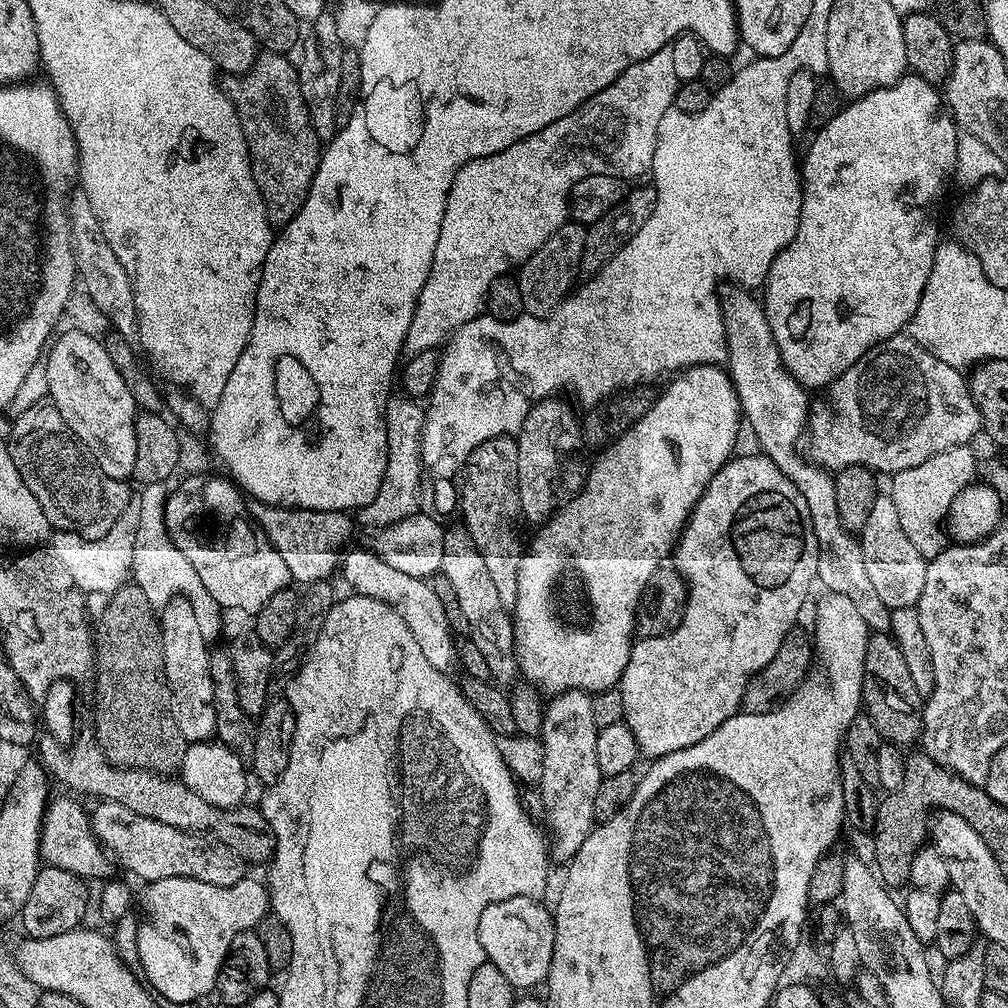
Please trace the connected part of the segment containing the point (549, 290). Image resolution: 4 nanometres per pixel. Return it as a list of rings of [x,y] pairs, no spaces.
[[[566,222],[561,228],[554,230],[550,238],[546,238],[544,245],[525,264],[520,265],[518,283],[522,290],[522,302],[529,313],[549,316],[573,291],[577,283],[576,275],[581,275],[582,272],[580,263],[584,257],[585,231],[585,225],[581,223]]]

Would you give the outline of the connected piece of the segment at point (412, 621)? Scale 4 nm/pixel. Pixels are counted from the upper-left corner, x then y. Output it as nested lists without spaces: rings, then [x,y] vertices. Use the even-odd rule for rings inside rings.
[[[349,547],[338,560],[339,575],[344,575],[345,582],[352,587],[349,589],[355,595],[374,598],[391,606],[406,622],[406,626],[410,626],[410,634],[414,634],[414,642],[418,642],[426,662],[430,662],[434,670],[451,673],[451,668],[455,669],[458,664],[456,640],[451,626],[448,625],[446,610],[442,610],[442,602],[438,594],[434,594],[431,583],[427,579],[419,580],[410,574],[402,574],[402,570],[394,570],[394,566],[377,556],[375,551],[366,552],[362,548],[351,548]]]

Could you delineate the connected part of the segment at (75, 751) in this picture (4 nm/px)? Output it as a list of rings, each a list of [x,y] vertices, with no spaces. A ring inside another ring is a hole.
[[[84,734],[79,738],[81,740],[77,739],[69,752],[64,748],[44,748],[38,756],[39,763],[44,766],[48,776],[55,783],[57,780],[58,783],[65,784],[69,793],[79,794],[81,797],[97,796],[97,801],[121,804],[134,810],[134,814],[166,822],[166,826],[174,826],[183,832],[206,836],[217,844],[230,846],[230,850],[234,850],[234,854],[238,854],[249,865],[264,866],[271,861],[276,850],[276,836],[260,813],[259,807],[210,806],[210,802],[198,798],[198,794],[194,794],[194,790],[190,790],[190,786],[184,784],[183,780],[159,776],[157,772],[146,772],[142,768],[122,768],[111,764],[91,735]]]

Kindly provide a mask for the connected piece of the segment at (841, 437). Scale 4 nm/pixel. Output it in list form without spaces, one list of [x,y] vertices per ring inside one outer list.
[[[907,334],[883,340],[823,389],[821,396],[824,396],[821,400],[813,399],[810,404],[806,444],[808,440],[807,455],[811,463],[825,470],[858,466],[869,468],[874,474],[895,474],[910,470],[910,466],[922,466],[922,462],[926,462],[926,458],[934,458],[934,454],[971,445],[971,440],[982,432],[980,411],[965,373],[934,358],[934,354],[927,352]]]

